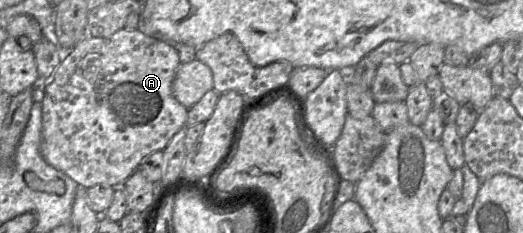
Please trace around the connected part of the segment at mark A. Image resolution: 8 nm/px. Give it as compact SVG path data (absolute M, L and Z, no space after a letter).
M120 29L109 38L87 36L80 40L71 49L68 55L60 62L52 77L42 85L42 133L40 153L43 159L55 169L63 172L80 187L90 188L97 184L108 184L112 187L121 187L125 180L138 169L142 159L157 150L163 150L173 135L186 125L187 111L172 94L172 81L180 65L176 49L168 42L147 36L138 29Z

